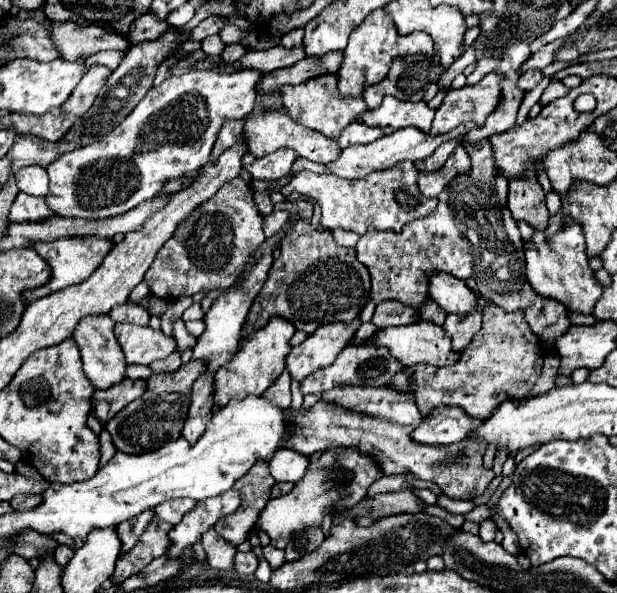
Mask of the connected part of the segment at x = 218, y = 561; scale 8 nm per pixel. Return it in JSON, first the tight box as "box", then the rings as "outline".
{"box":[202,530,236,570],"outline":[[[208,530],[202,536],[202,546],[208,554],[208,564],[216,570],[234,570],[234,556],[236,556],[236,546],[228,544],[228,540],[220,538],[216,530]]]}

